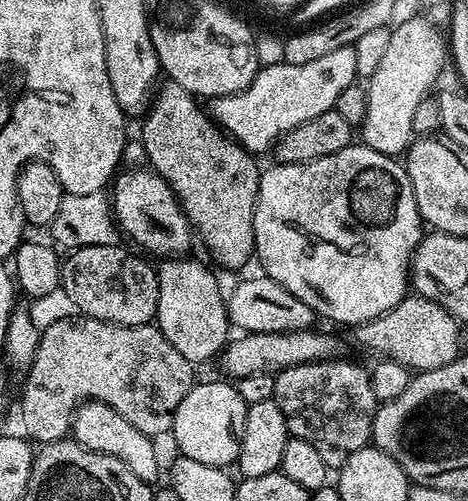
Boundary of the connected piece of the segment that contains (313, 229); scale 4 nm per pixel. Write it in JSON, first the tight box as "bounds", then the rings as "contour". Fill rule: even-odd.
{"bounds":[254,143,424,327],"contour":[[[351,143],[344,151],[336,151],[336,155],[324,155],[320,159],[295,165],[274,163],[271,166],[271,169],[261,170],[254,216],[254,251],[257,260],[262,260],[261,272],[265,276],[271,277],[276,283],[292,291],[296,299],[308,303],[308,307],[312,307],[312,311],[319,318],[327,317],[330,321],[339,321],[340,324],[350,327],[357,327],[365,321],[384,315],[408,296],[408,286],[411,284],[410,260],[414,258],[416,247],[424,236],[424,222],[418,210],[416,195],[412,191],[410,176],[401,160],[384,155],[380,151],[372,151],[372,147],[367,145]]]}

